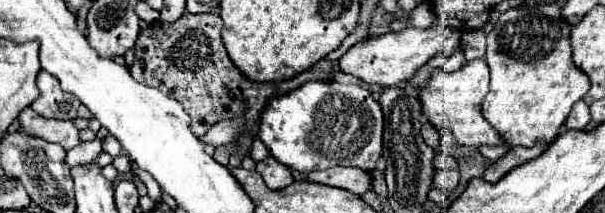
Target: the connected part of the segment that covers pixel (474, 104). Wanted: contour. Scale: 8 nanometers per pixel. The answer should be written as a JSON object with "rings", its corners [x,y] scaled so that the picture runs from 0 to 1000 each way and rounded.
{"rings":[[[792,272],[792,282],[765,300],[752,338],[736,338],[736,329],[722,319],[722,338],[716,338],[706,413],[699,413],[693,432],[693,469],[699,498],[699,545],[719,601],[739,610],[759,676],[828,685],[828,676],[835,676],[835,657],[828,657],[828,638],[821,638],[821,620],[815,620],[815,592],[795,545],[795,469],[805,451],[805,432],[808,432],[808,319],[805,319],[805,291],[798,272]]]}

